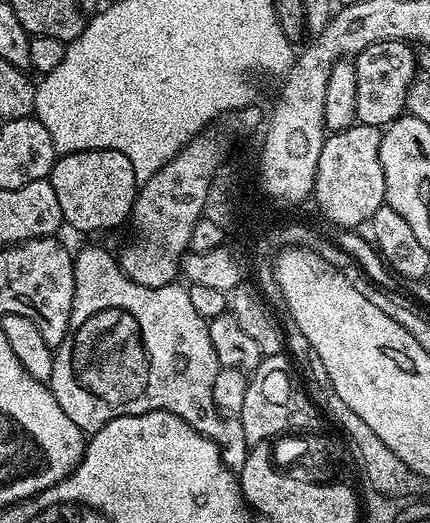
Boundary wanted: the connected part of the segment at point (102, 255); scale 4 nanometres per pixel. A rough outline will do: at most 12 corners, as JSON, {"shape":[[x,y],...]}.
{"shape":[[105,248],[73,258],[47,382],[92,434],[170,412],[239,470],[222,367],[181,282],[139,286]]}

